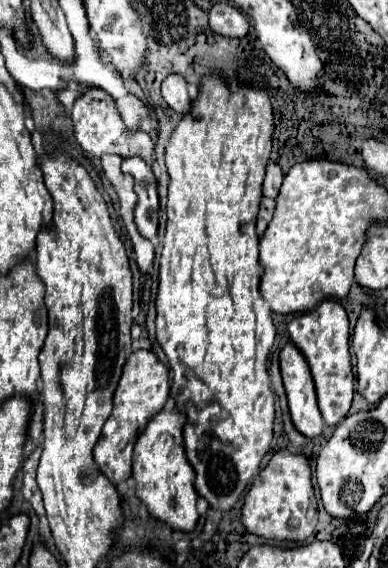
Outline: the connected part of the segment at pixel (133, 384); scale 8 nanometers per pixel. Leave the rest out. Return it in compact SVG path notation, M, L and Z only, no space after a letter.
M136 351L126 359L122 377L114 391L114 409L106 419L100 439L94 447L94 461L98 463L100 471L118 485L120 481L132 477L132 449L136 439L144 433L146 423L154 413L158 413L170 397L170 375L168 367L158 361L152 351Z

